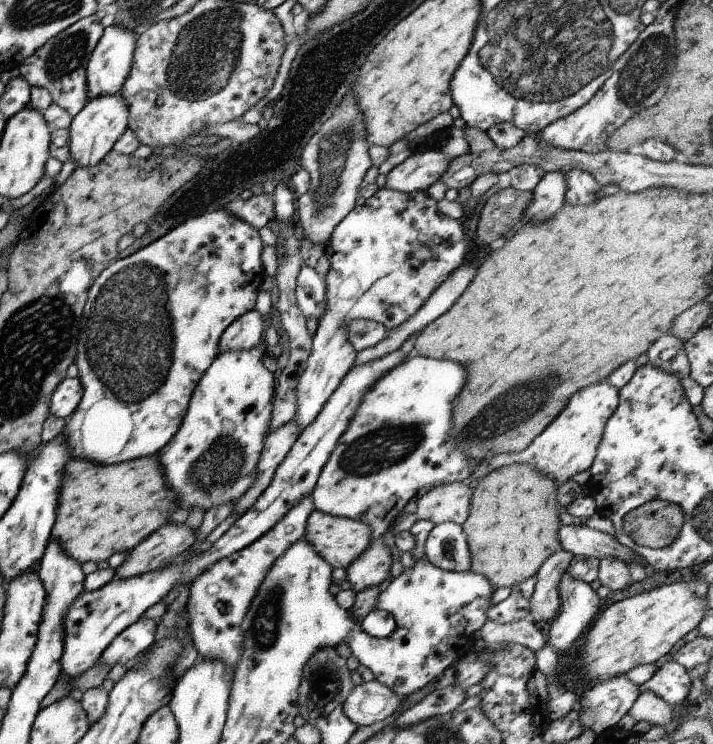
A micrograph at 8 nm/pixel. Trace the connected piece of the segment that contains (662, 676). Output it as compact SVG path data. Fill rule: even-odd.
M674 660L658 662L652 677L638 686L638 696L644 692L654 692L670 706L682 704L693 692L688 671Z

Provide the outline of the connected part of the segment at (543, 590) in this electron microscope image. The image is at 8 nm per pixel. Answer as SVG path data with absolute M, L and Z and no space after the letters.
M560 546L536 573L535 589L530 598L530 619L533 622L553 621L558 616L561 607L560 578L573 557L570 551Z

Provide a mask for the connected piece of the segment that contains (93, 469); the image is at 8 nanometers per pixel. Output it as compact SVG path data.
M158 456L128 460L128 462L112 464L112 466L71 458L64 468L56 522L54 522L50 538L58 540L66 556L74 558L81 565L89 561L99 563L120 552L130 553L137 544L150 536L150 533L166 525L168 520L173 520L173 517L177 515L174 512L176 508L178 508L178 496L174 496L170 488L166 488L166 480L164 480L164 472L162 472Z

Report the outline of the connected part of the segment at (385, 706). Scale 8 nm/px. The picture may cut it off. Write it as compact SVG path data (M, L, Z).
M374 680L355 686L346 697L344 709L346 716L357 727L370 726L390 718L404 702L406 697L396 696L390 688Z

